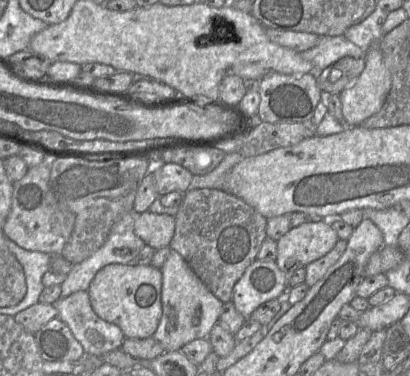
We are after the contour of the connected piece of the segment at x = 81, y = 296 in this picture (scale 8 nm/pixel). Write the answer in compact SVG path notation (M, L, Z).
M77 291L53 304L58 318L68 325L85 355L102 356L120 349L125 336L117 325L96 315L88 291Z

